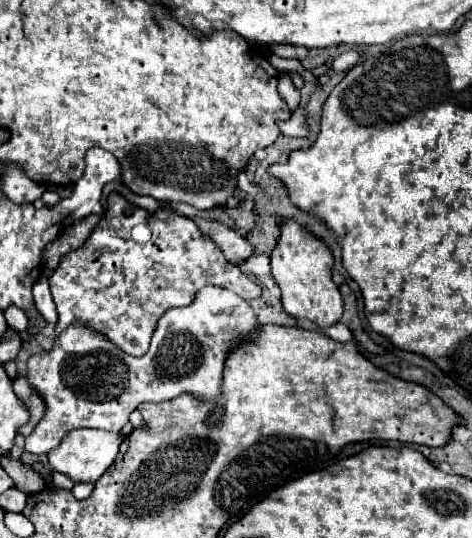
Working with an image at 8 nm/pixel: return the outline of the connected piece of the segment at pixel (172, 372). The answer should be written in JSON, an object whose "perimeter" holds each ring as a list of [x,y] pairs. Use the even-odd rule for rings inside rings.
{"perimeter":[[[205,286],[203,290],[199,290],[199,294],[195,294],[195,300],[189,306],[167,310],[167,314],[163,314],[157,322],[155,334],[151,338],[151,348],[141,358],[123,354],[117,346],[113,346],[101,334],[93,332],[87,326],[71,326],[61,336],[57,336],[51,352],[31,356],[27,362],[27,380],[45,400],[47,412],[43,420],[37,424],[37,428],[25,438],[25,450],[31,454],[47,454],[55,446],[59,446],[59,442],[69,434],[69,430],[77,428],[101,428],[109,432],[119,432],[125,426],[129,414],[141,402],[173,400],[179,394],[191,394],[205,402],[219,398],[219,394],[223,394],[221,384],[227,354],[235,346],[253,340],[257,332],[259,320],[249,302],[245,302],[229,290],[215,286]]]}

